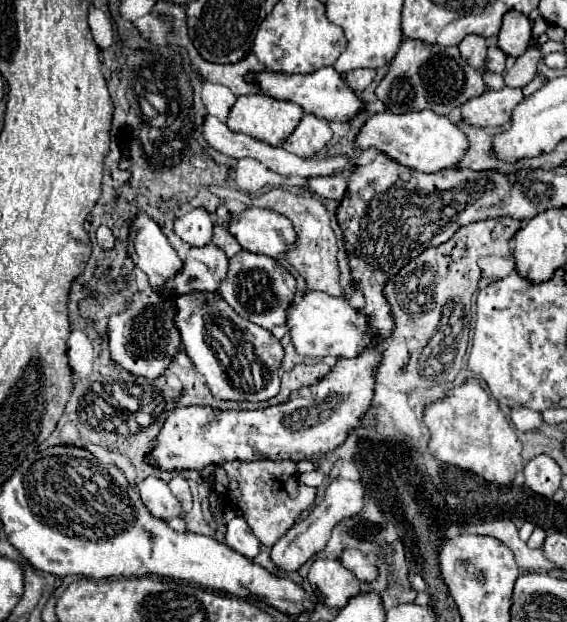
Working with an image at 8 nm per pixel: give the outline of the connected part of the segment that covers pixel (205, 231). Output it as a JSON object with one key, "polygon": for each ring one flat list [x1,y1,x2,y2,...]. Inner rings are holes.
{"polygon":[[195,208,189,214,175,220,175,234,189,246,205,246,211,242,213,220,203,208]]}

